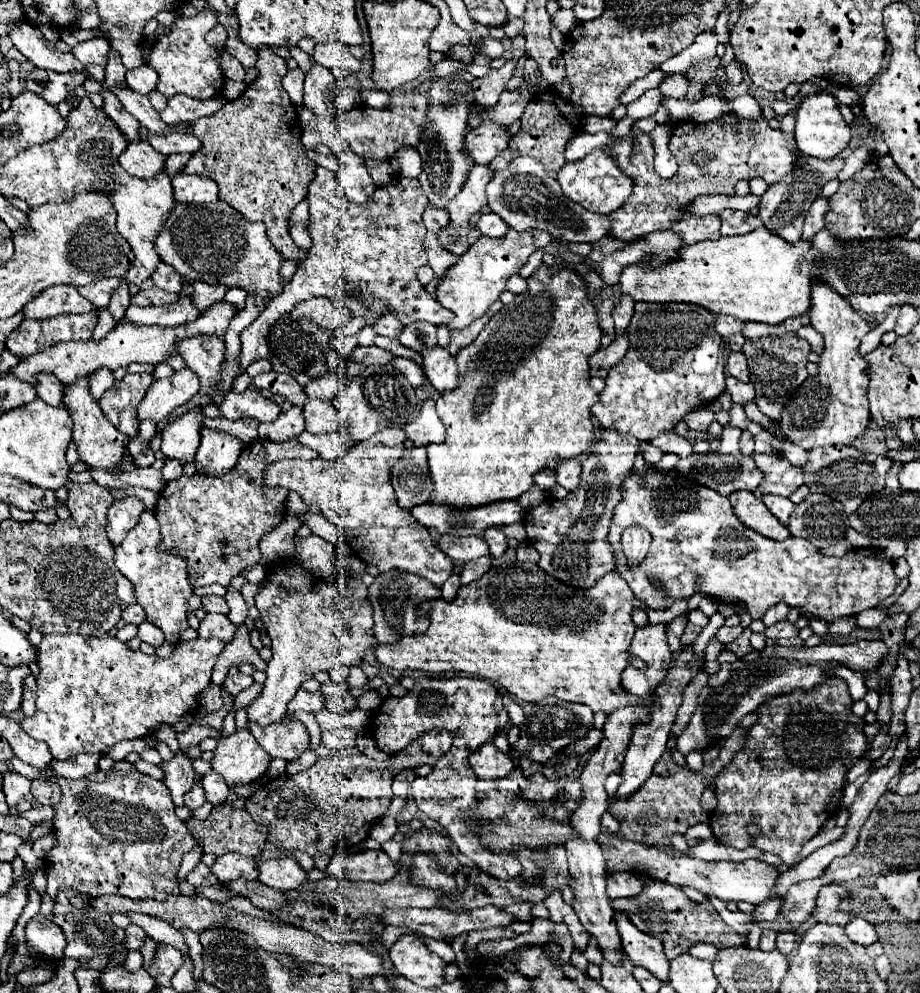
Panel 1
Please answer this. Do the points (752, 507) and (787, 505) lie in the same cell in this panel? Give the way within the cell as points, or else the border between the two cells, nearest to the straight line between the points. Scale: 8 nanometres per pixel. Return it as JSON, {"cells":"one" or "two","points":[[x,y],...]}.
{"cells":"two","points":[[759,496],[759,498],[764,502],[764,505],[766,505],[766,507],[772,512],[772,515],[775,515],[782,523],[788,524]]}

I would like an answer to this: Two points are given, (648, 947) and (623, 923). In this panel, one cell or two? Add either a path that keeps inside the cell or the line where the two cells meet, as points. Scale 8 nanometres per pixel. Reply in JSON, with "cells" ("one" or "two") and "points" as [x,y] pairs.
{"cells":"one","points":[[644,947]]}

